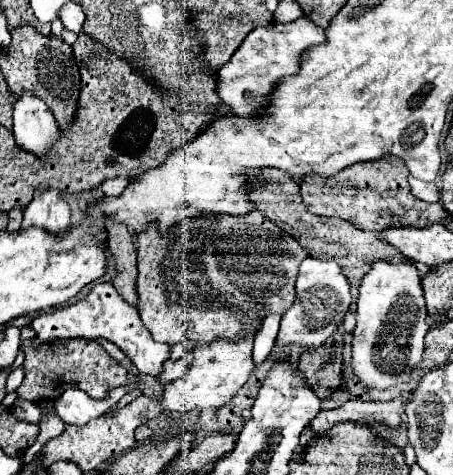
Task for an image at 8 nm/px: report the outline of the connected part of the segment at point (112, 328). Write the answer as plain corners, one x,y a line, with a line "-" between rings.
110,282
97,283
87,293
87,297
75,305
67,305
63,309
57,309
51,315
47,311
37,313
31,321
31,329
37,333
37,337
43,343
53,343
53,341
69,339
69,337
107,339
107,341
115,343
133,361
133,365
137,369
141,369
141,373
149,373
149,375
159,375
163,363
169,357
169,345
153,341
151,333
141,323
137,309
133,305
125,303

